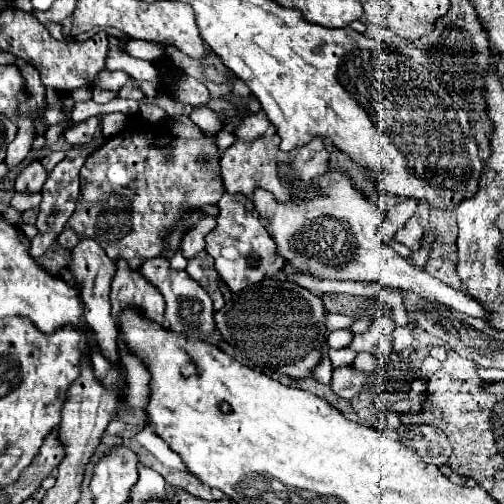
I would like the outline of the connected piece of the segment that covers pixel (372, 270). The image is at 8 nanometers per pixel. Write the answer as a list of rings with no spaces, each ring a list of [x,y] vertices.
[[[328,169],[318,185],[320,197],[312,197],[312,201],[296,199],[278,203],[264,189],[254,193],[254,211],[260,219],[270,221],[270,235],[278,243],[278,253],[286,259],[286,263],[296,267],[300,273],[308,273],[318,279],[378,281],[394,289],[414,291],[422,299],[438,301],[466,315],[480,319],[486,317],[486,309],[470,295],[464,291],[454,291],[426,271],[414,267],[408,259],[402,259],[390,245],[382,243],[378,229],[382,225],[384,213],[378,205],[370,203],[362,193],[358,193],[346,175]]]

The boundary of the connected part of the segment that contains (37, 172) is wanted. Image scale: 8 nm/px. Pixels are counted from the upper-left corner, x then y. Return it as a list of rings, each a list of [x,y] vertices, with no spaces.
[[[36,161],[36,163],[30,163],[30,165],[20,173],[20,177],[16,179],[14,189],[16,189],[18,193],[28,193],[28,191],[38,193],[38,191],[42,189],[46,177],[48,177],[48,175],[46,175],[42,163],[38,163],[38,161]]]

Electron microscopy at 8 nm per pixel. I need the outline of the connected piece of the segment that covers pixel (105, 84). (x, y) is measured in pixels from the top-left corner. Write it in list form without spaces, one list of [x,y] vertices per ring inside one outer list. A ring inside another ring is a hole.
[[[102,71],[96,79],[96,85],[102,89],[110,89],[110,91],[120,91],[122,85],[130,79],[130,75],[126,71]]]

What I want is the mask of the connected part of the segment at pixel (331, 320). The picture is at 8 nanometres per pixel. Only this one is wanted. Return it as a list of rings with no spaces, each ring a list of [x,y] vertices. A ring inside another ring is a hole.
[[[330,313],[326,318],[326,328],[329,333],[336,329],[349,328],[354,323],[353,315],[345,315],[340,313]]]

